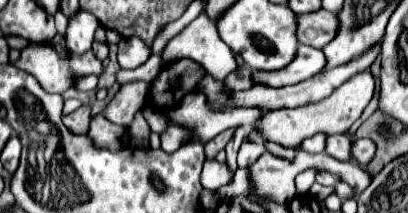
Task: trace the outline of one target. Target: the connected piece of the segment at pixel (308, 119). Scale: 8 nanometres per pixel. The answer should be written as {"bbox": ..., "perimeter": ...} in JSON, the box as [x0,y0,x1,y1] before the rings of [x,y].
{"bbox":[249,70,375,148],"perimeter":[[[369,70],[365,72],[359,72],[355,76],[351,76],[347,82],[343,82],[337,92],[329,94],[325,100],[319,100],[319,102],[311,102],[311,104],[303,104],[299,108],[293,108],[293,110],[273,110],[273,112],[263,112],[263,118],[259,120],[259,126],[257,126],[257,132],[253,130],[249,140],[253,142],[277,142],[285,148],[295,148],[309,136],[321,132],[321,134],[345,134],[351,124],[363,114],[365,106],[369,104],[369,100],[373,98],[375,94],[375,78]]]}

